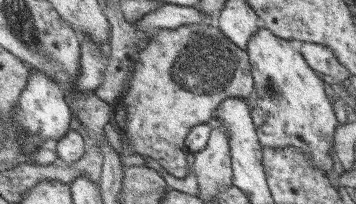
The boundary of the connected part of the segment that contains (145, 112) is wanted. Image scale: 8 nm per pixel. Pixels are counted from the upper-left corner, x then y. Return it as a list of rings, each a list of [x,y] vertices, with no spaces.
[[[208,19],[204,23],[181,25],[175,29],[161,29],[154,30],[152,33],[153,38],[146,42],[145,45],[140,47],[138,62],[134,65],[133,72],[129,77],[129,86],[123,95],[123,105],[125,105],[125,120],[123,123],[123,131],[125,131],[125,137],[130,142],[130,146],[133,152],[138,155],[151,157],[155,159],[160,167],[163,167],[167,173],[177,178],[183,178],[189,173],[192,168],[190,163],[186,162],[186,153],[188,151],[186,146],[186,137],[191,128],[200,123],[206,123],[207,121],[216,121],[218,117],[219,105],[229,97],[233,98],[246,98],[254,88],[254,78],[252,77],[251,61],[248,58],[248,50],[246,48],[240,49],[235,46],[232,41],[228,41],[227,37],[224,37],[223,30],[219,28],[219,25],[213,19]]]

